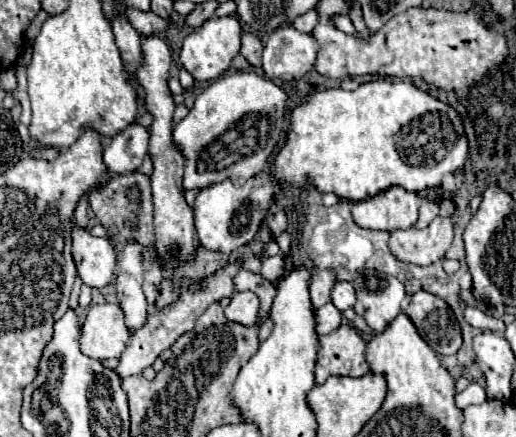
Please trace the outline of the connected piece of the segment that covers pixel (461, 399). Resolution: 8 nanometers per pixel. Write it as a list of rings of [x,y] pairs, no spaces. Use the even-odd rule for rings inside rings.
[[[471,383],[465,391],[461,391],[461,393],[455,395],[455,403],[457,403],[459,409],[465,409],[467,405],[479,405],[485,399],[487,399],[485,389],[481,385],[477,385],[477,383]]]

